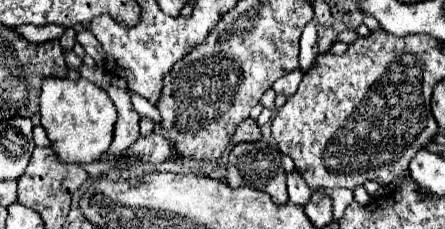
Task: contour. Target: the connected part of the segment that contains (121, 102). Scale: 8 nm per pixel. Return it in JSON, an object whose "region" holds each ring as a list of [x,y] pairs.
{"region":[[[110,86],[106,92],[108,92],[108,96],[112,98],[112,102],[116,104],[116,110],[118,110],[114,140],[112,140],[112,146],[108,150],[108,154],[116,158],[116,156],[124,154],[136,142],[136,138],[140,136],[140,116],[132,108],[128,90],[122,90],[118,86]]]}

